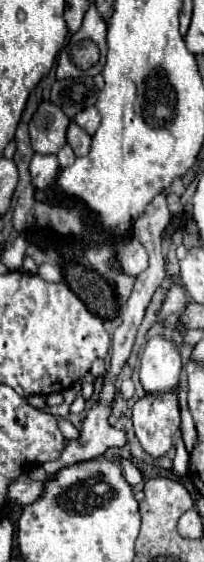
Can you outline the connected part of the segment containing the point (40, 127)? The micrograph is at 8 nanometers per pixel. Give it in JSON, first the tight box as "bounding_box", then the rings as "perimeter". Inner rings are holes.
{"bounding_box":[29,103,69,155],"perimeter":[[[41,103],[29,121],[31,147],[39,155],[57,153],[67,141],[65,133],[69,127],[69,117],[53,103]]]}

